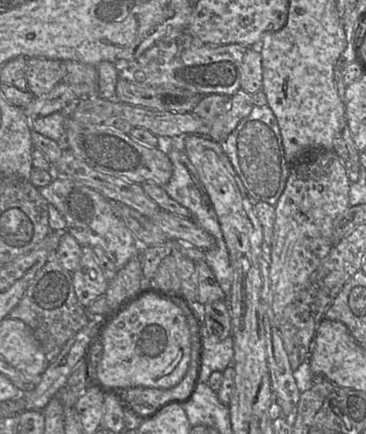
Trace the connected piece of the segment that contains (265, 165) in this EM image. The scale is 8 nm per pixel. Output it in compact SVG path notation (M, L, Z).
M254 106L250 114L221 143L223 152L232 164L239 188L253 203L275 205L284 191L291 166L296 160L287 159L277 119L270 107Z

